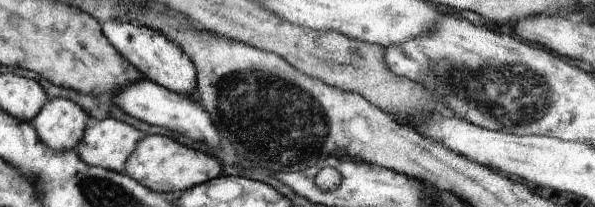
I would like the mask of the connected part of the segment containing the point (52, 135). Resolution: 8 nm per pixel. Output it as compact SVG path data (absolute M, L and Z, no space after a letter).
M54 99L46 104L32 126L38 137L54 152L72 151L86 137L88 113L72 100Z

